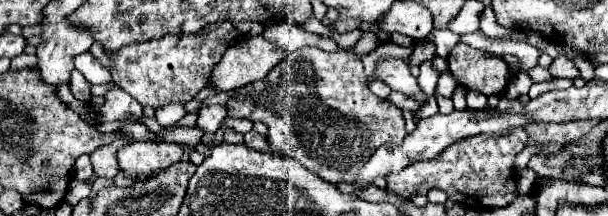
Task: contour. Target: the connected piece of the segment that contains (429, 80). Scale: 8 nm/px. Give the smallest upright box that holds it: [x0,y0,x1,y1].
[419,62,439,94]

